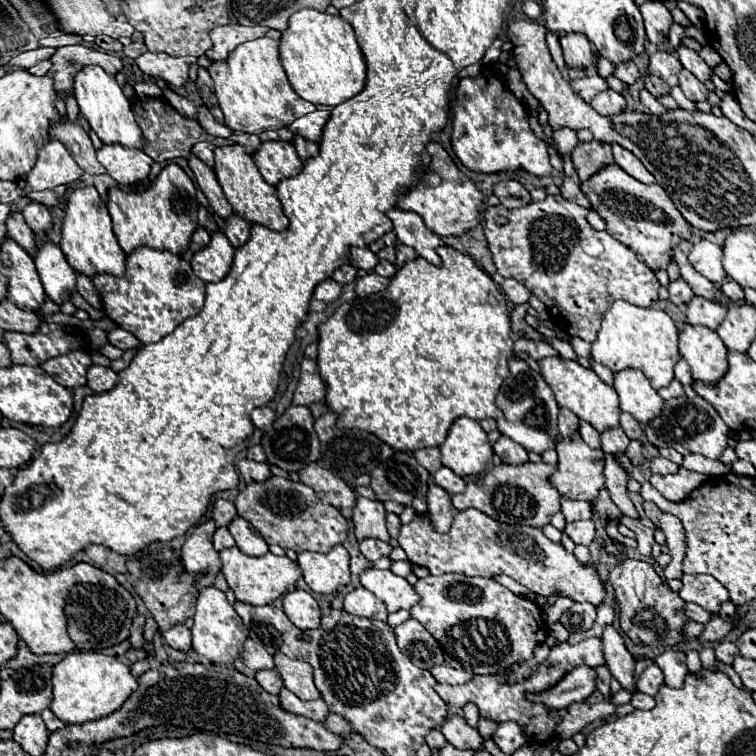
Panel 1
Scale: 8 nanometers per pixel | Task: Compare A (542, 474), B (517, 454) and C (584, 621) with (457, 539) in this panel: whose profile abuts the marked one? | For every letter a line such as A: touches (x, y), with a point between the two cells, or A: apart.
A: touches (497, 519)
B: apart
C: touches (586, 601)

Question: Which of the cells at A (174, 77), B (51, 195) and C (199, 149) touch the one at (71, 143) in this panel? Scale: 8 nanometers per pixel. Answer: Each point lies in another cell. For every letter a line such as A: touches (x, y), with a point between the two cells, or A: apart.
A: apart
B: apart
C: apart

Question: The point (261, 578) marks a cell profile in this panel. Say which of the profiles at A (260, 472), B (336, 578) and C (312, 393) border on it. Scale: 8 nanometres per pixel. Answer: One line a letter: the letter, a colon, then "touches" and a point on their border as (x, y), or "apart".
A: apart
B: touches (300, 568)
C: apart

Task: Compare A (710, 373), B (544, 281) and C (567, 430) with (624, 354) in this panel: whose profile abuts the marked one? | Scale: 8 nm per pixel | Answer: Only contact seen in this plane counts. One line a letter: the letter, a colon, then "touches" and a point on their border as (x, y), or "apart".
A: touches (677, 343)
B: touches (610, 306)
C: apart

